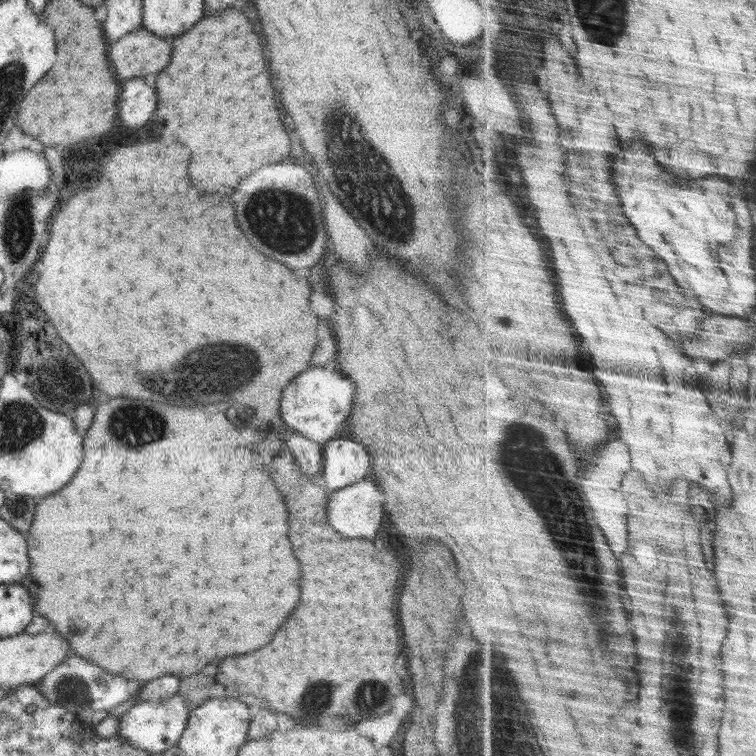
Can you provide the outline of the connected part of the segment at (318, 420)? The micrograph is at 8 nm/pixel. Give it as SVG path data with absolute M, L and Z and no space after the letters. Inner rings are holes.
M312 367L293 378L283 390L280 400L280 417L290 432L302 433L316 442L326 443L336 439L343 431L344 422L354 406L356 383L330 367Z

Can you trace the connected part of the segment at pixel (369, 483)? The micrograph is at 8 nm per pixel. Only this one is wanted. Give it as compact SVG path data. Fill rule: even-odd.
M370 477L338 491L329 492L326 502L327 520L332 528L348 538L374 538L378 530L386 530L388 516L382 505L383 496L379 485Z

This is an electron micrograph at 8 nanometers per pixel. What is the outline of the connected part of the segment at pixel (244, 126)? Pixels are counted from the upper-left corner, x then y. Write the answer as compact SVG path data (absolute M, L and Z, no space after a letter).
M239 4L217 13L206 14L192 28L171 38L171 43L172 60L156 80L156 130L170 132L178 142L186 144L192 150L190 174L200 190L232 194L242 176L250 176L252 170L258 170L264 164L280 162L290 152L290 138L280 122L276 92L270 84L270 72L260 38Z

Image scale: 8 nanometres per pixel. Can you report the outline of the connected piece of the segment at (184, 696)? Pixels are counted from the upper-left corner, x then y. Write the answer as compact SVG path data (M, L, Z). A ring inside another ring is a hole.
M189 686L182 688L172 697L168 697L166 701L157 703L150 701L137 702L130 710L119 717L120 738L132 743L138 749L150 751L153 755L159 752L163 753L165 750L177 746L178 740L182 737L186 724L188 724L188 714L190 714L192 705L195 703Z

